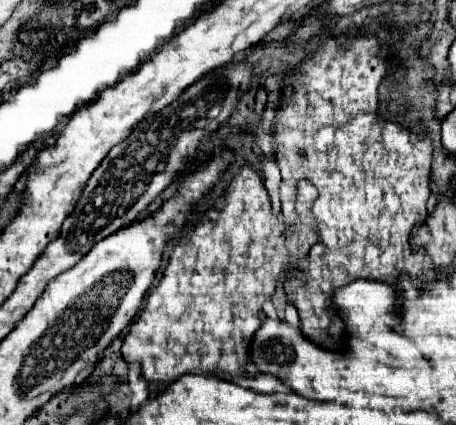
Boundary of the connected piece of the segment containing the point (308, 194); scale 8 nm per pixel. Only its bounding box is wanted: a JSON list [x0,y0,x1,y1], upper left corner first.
[297,179,317,215]

